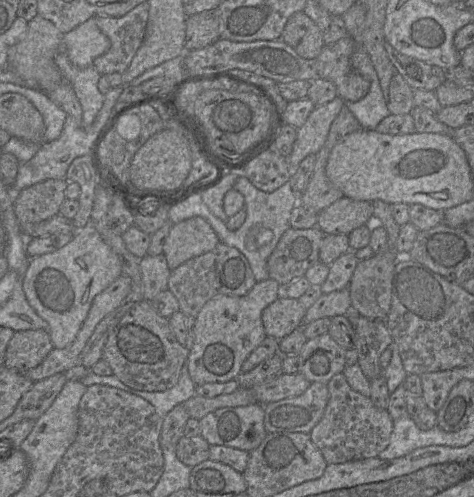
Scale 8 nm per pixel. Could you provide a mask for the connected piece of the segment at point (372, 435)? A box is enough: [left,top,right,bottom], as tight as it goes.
[309,373,394,464]

